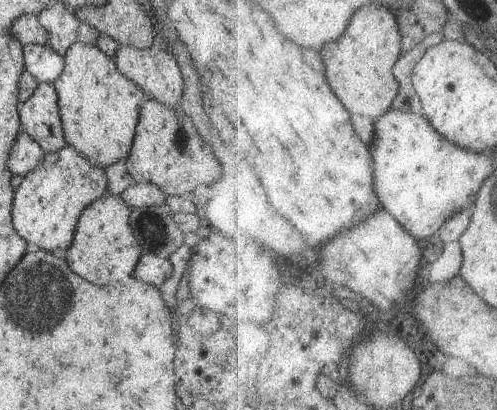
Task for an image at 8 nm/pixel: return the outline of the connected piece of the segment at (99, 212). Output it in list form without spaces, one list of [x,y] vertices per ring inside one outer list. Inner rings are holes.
[[[110,194],[83,208],[72,244],[62,254],[74,274],[94,284],[117,283],[132,274],[143,252],[129,221],[131,209],[121,195]]]

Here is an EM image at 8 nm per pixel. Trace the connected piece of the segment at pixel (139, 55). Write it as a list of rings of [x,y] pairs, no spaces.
[[[155,37],[153,45],[149,49],[138,50],[134,47],[119,45],[116,54],[113,56],[118,70],[136,86],[139,86],[150,99],[154,99],[169,109],[179,108],[179,102],[183,95],[185,82],[183,74],[174,56],[168,52],[162,44],[162,40]]]

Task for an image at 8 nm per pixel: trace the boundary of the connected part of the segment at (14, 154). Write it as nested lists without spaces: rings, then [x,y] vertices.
[[[21,130],[14,142],[14,148],[8,156],[8,168],[13,174],[24,176],[43,159],[42,147],[24,130]]]

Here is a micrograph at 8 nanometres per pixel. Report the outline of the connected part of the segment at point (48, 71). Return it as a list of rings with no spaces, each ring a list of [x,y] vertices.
[[[45,45],[24,46],[24,66],[39,83],[54,83],[62,74],[65,58]]]

